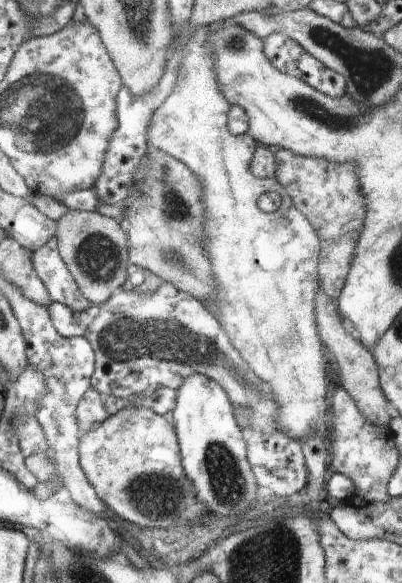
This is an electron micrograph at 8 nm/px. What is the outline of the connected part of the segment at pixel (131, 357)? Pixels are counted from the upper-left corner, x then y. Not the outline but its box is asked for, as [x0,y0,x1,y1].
[48,282,310,497]

